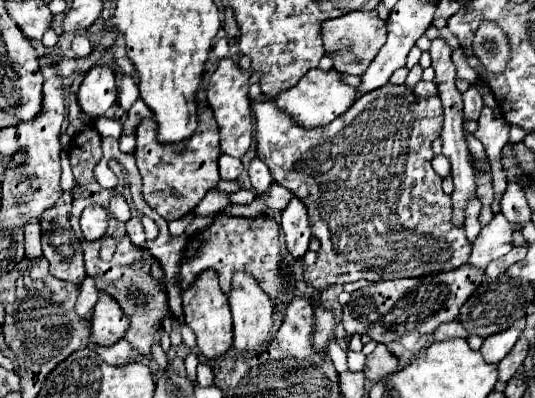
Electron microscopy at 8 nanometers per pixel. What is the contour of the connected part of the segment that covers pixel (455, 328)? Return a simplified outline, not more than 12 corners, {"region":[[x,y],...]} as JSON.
{"region":[[459,320],[441,324],[433,340],[467,338],[469,332]]}

